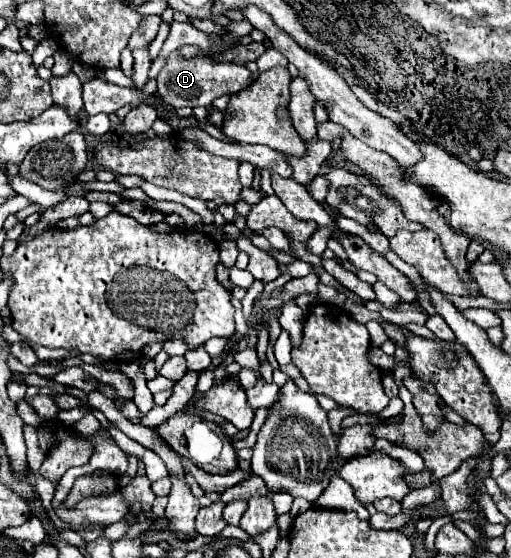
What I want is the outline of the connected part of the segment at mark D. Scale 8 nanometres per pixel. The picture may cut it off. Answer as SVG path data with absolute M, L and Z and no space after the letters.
M175 50L165 58L165 66L161 68L161 72L157 76L157 92L175 110L183 108L183 106L189 106L189 108L205 106L207 108L219 96L219 92L229 92L229 88L245 88L249 84L249 80L251 80L251 72L245 66L229 64L229 62L217 64L203 54L183 58L181 52Z

